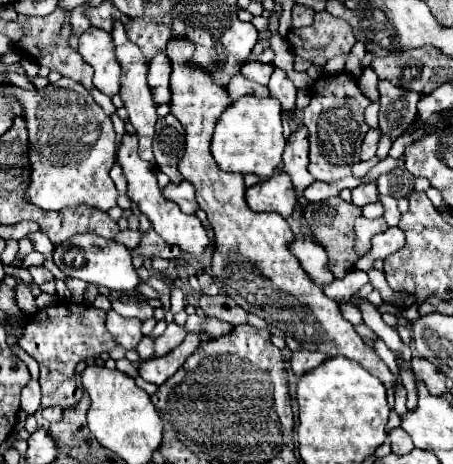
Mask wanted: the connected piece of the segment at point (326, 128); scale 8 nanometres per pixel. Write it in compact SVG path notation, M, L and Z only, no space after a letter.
M347 73L339 75L321 75L311 89L311 103L305 109L297 109L297 117L309 129L309 173L319 181L335 181L351 175L351 165L359 163L359 147L369 131L363 121L363 111L369 105L369 99L359 91L355 79Z

